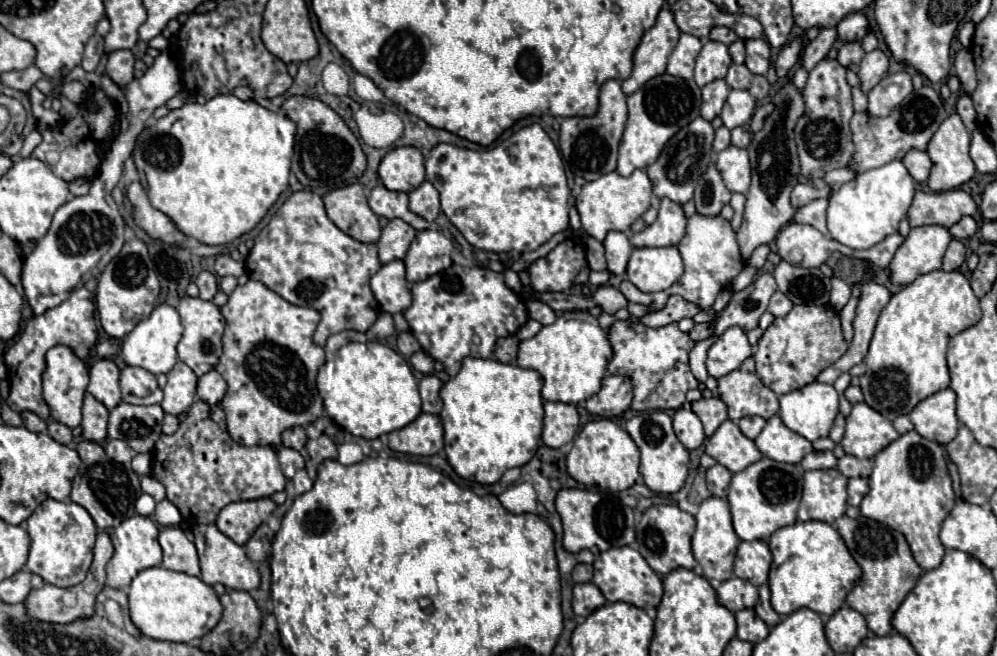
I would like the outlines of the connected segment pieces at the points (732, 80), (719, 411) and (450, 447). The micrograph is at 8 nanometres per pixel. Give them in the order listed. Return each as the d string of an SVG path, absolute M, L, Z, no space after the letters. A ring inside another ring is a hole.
M732 63L730 69L728 69L728 75L724 77L724 81L728 83L730 89L748 89L750 81L752 81L752 73L748 71L746 65Z
M720 397L700 399L692 403L692 411L696 411L696 415L700 417L706 437L710 437L728 419L728 407Z
M466 357L462 363L460 373L450 379L442 389L440 397L444 401L440 419L444 425L444 449L448 455L450 465L454 471L464 477L478 483L496 483L504 471L512 467L522 467L532 459L532 455L538 449L540 433L542 433L542 389L544 381L538 371L516 367L514 363L500 363L494 359L476 359Z

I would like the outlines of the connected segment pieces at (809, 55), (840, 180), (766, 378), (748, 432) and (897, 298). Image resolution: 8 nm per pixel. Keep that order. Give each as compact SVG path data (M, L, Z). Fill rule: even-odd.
M836 27L822 29L820 35L804 47L804 51L802 51L802 65L810 71L816 63L820 63L828 55L828 51L834 45L836 37L838 37L836 35Z
M834 169L834 171L828 171L824 177L822 177L822 181L826 183L826 185L844 185L844 183L848 183L850 179L854 179L856 177L856 171L850 171L850 169Z
M794 305L792 311L784 317L776 317L774 323L764 331L762 339L756 345L754 361L756 375L760 381L770 387L776 395L796 391L816 379L816 375L838 361L848 349L846 339L842 337L838 311L830 305Z
M742 417L738 421L740 431L748 437L748 439L756 439L756 435L762 431L762 427L766 425L766 421L762 417Z
M930 271L916 277L902 291L894 293L888 307L878 317L868 355L864 357L866 373L860 377L860 389L864 393L864 403L874 411L882 413L886 419L894 421L898 415L908 415L922 399L946 389L950 385L946 347L948 339L980 321L978 297L972 293L968 279L960 271Z

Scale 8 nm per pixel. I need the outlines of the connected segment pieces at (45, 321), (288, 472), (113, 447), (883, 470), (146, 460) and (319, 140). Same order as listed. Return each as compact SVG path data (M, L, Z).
M86 287L74 289L72 295L62 301L58 307L44 311L42 315L34 315L18 341L6 351L4 363L8 367L8 379L10 379L10 397L8 405L22 413L22 411L32 411L44 421L50 419L50 407L44 403L42 397L42 371L44 371L44 355L50 347L54 345L68 345L74 349L74 353L80 359L86 359L90 349L96 345L98 339L98 325L96 325L96 305L94 297Z
M282 447L282 449L278 451L278 459L280 459L282 473L284 473L288 479L292 479L294 473L304 467L304 459L302 459L302 455L300 455L296 449Z
M110 439L106 443L106 455L110 459L114 459L116 463L128 463L136 453L132 451L132 447L128 447L128 443L124 443L120 439Z
M916 431L900 435L884 451L874 457L870 475L870 491L862 499L860 513L890 529L900 531L914 555L914 561L924 569L936 569L946 553L938 533L942 521L950 515L956 503L944 449L940 443L920 437Z
M140 453L132 459L132 469L138 473L138 475L148 475L150 469L152 469L152 455L150 453Z
M290 97L284 101L282 107L286 115L298 125L292 157L292 173L306 189L324 195L332 189L346 187L358 181L358 177L366 169L366 155L356 135L344 125L338 113L334 113L328 105L320 103L318 99L304 99L304 97Z

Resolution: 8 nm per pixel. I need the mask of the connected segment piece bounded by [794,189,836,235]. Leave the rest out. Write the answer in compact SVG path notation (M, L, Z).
M832 189L826 199L814 199L808 205L798 207L796 213L794 213L794 221L796 223L808 223L808 225L816 227L820 233L828 235L828 229L826 229L826 207L828 207L828 199L834 195L834 191L836 189Z

